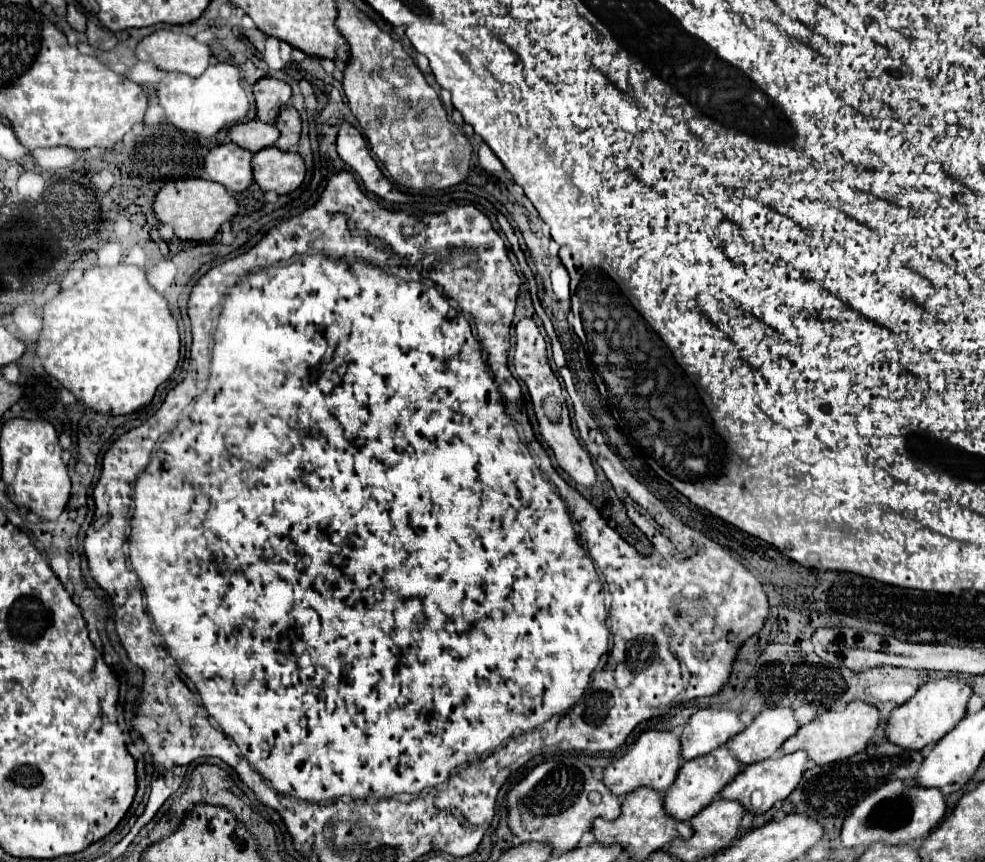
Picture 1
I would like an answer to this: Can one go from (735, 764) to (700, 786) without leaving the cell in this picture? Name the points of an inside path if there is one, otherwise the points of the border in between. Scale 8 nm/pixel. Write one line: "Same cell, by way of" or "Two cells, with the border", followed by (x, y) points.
Same cell, by way of (719, 782)

